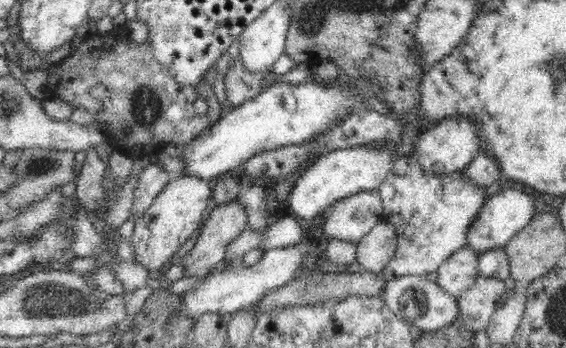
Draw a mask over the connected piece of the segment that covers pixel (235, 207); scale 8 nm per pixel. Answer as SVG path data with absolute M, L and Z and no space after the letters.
M233 199L228 204L223 204L223 206L216 206L209 214L209 218L205 220L205 225L201 228L197 244L181 263L186 268L184 276L197 276L201 281L201 278L205 275L209 276L211 269L223 269L229 244L234 239L237 239L238 235L247 227L248 215L245 208L240 204L239 199Z

